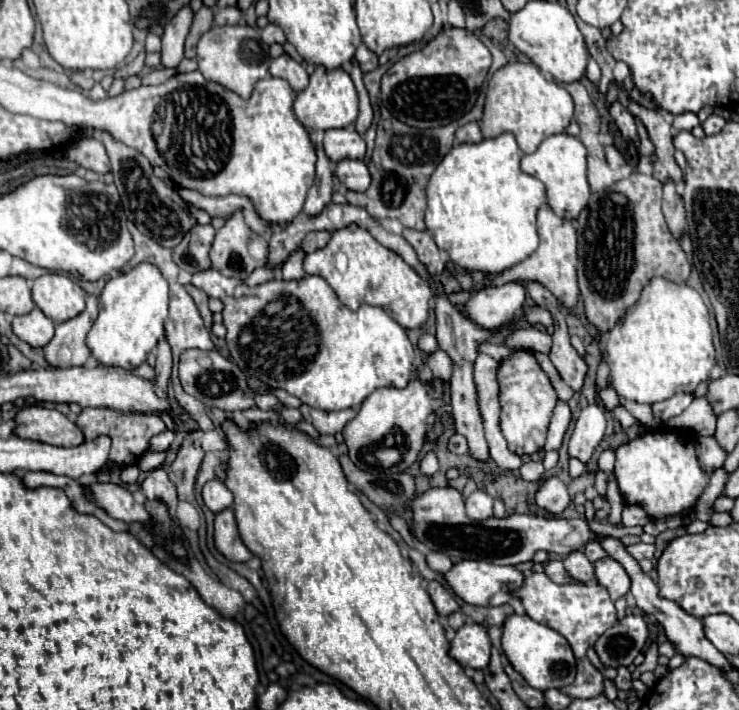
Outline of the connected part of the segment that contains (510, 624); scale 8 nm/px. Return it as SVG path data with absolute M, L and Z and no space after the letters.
M510 614L502 624L502 650L508 658L508 662L514 666L522 678L538 688L538 690L550 690L550 688L562 688L574 680L576 674L576 660L572 654L570 644L562 634L556 630L534 622L532 618Z

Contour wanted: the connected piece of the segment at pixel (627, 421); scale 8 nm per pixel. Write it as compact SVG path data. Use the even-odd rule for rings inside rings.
M616 406L614 410L610 410L610 414L614 420L618 420L622 424L622 428L630 428L634 424L634 418L622 406Z

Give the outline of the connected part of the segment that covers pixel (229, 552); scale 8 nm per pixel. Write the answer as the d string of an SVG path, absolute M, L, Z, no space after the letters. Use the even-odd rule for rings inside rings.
M226 508L214 518L214 544L230 562L248 562L254 554L244 546L232 508Z

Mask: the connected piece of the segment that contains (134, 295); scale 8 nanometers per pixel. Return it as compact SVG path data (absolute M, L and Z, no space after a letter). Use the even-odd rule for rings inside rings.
M142 262L132 270L110 278L100 294L98 318L86 338L92 356L102 366L118 366L124 370L146 362L146 356L156 348L158 340L164 338L168 298L168 282L150 262Z

